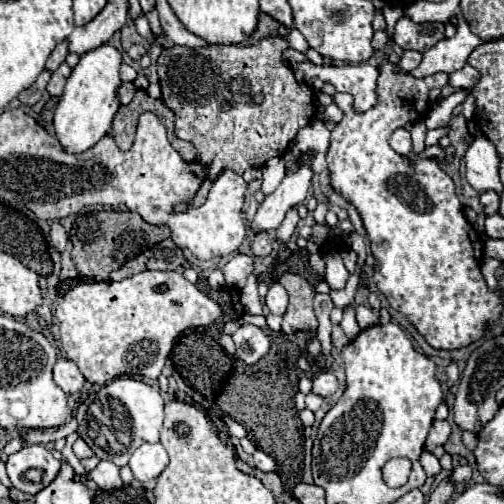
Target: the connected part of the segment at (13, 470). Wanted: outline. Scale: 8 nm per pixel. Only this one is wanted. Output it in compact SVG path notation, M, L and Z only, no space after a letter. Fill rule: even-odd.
M30 444L30 446L24 446L20 452L16 454L10 454L8 456L8 476L12 480L12 486L34 496L38 494L42 488L46 488L60 472L60 466L62 462L56 460L42 444Z

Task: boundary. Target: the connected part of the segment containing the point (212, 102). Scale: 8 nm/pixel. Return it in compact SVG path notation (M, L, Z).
M280 36L264 38L252 46L206 46L182 48L170 46L158 58L158 76L164 104L176 114L176 136L196 146L198 158L208 166L208 180L216 180L224 168L242 174L246 168L260 168L274 156L284 156L296 132L310 124L316 116L314 92L294 78L288 64L282 62L282 52L288 40Z

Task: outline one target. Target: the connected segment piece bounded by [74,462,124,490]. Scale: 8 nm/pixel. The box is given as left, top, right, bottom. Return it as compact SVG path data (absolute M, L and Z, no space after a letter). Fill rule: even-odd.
M98 462L98 466L94 470L90 470L88 474L76 474L74 480L94 480L98 484L98 488L102 490L120 490L124 486L118 466L110 464L110 462Z

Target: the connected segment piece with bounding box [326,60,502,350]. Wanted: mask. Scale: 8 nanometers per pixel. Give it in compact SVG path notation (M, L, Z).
M384 60L382 66L378 68L380 70L380 78L378 78L378 88L380 88L380 106L372 106L370 110L366 112L356 112L354 110L354 98L350 94L340 94L336 92L334 94L334 102L336 106L344 112L344 118L334 126L332 130L332 136L330 136L330 148L326 152L326 162L328 162L328 172L330 172L330 186L344 198L348 200L360 214L362 218L362 224L366 228L366 234L370 238L370 248L372 248L372 254L376 258L374 262L374 284L378 288L380 294L384 294L390 302L392 308L396 308L402 316L406 316L414 326L416 330L426 338L426 342L432 346L432 348L442 348L442 350L458 350L458 348L464 348L468 344L472 344L474 340L482 338L484 336L484 324L496 324L498 322L498 316L502 312L502 294L500 290L498 292L490 292L488 286L486 286L486 280L480 272L480 262L482 262L482 240L480 240L480 234L472 228L472 224L466 220L464 216L464 208L456 196L456 190L454 190L454 182L452 178L438 166L436 160L424 160L424 158L404 158L400 154L396 154L390 144L388 144L388 138L392 136L392 132L396 128L402 128L402 126L408 126L416 120L420 120L422 116L426 116L428 108L430 108L430 102L428 102L428 90L432 88L442 88L446 86L446 80L448 80L448 74L434 74L434 76L426 76L426 78L414 78L410 72L396 72L396 64Z

